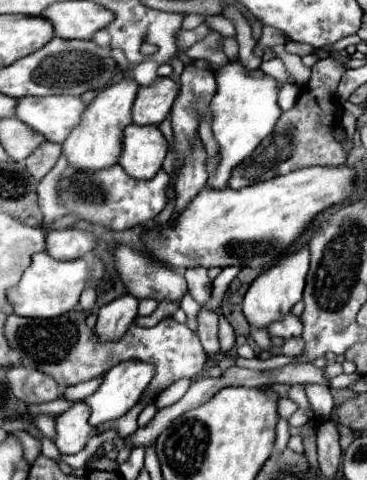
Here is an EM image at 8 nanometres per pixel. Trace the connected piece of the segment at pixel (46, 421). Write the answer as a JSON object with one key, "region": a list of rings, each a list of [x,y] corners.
{"region":[[[40,414],[34,418],[34,422],[48,440],[54,440],[54,416],[52,414]]]}

